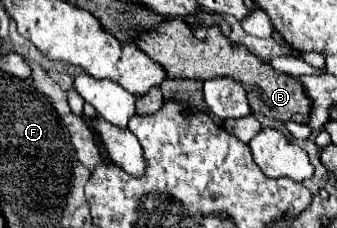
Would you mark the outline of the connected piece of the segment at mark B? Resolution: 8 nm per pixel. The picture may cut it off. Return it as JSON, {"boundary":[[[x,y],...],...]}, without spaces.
{"boundary":[[[169,19],[165,21],[165,25],[159,25],[157,29],[153,29],[153,33],[145,33],[145,37],[141,37],[141,49],[153,61],[165,67],[167,77],[189,77],[189,79],[201,79],[201,81],[213,79],[213,77],[233,77],[247,91],[247,99],[253,113],[261,113],[281,123],[309,121],[313,101],[309,101],[309,95],[305,95],[305,87],[301,85],[301,81],[273,69],[269,61],[259,59],[245,45],[233,43],[215,25],[207,29],[205,39],[197,39],[195,31],[189,27],[185,19]]]}

